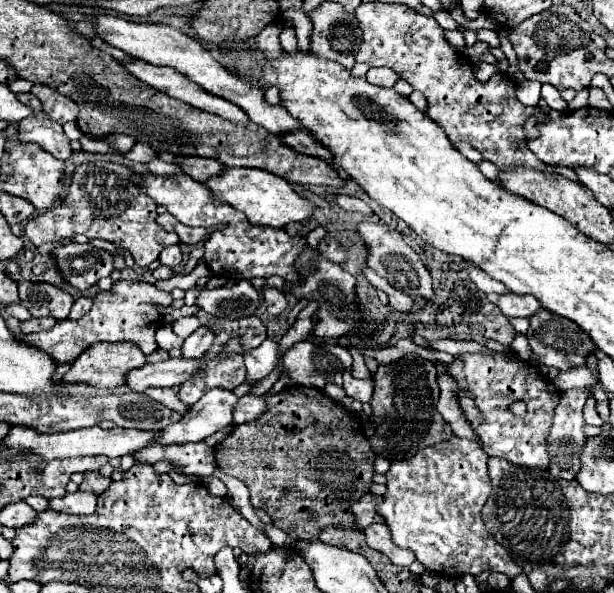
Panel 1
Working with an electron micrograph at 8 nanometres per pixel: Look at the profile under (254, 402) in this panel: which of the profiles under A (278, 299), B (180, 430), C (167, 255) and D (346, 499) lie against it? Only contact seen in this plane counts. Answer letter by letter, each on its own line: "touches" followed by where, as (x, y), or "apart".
A: apart
B: touches (233, 408)
C: apart
D: touches (256, 417)

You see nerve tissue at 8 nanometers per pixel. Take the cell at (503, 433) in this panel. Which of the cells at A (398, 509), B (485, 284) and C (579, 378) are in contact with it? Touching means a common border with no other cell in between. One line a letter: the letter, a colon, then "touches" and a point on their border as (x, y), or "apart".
A: touches (482, 449)
B: apart
C: touches (556, 387)

